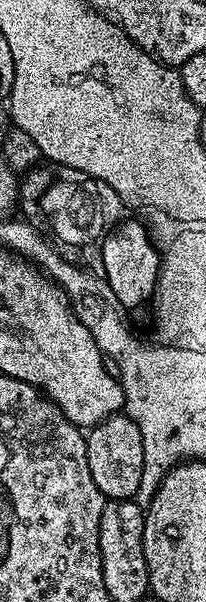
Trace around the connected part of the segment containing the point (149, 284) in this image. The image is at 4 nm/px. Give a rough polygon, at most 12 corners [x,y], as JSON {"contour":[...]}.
{"contour":[[141,220],[100,243],[103,280],[119,304],[153,296],[161,254]]}

